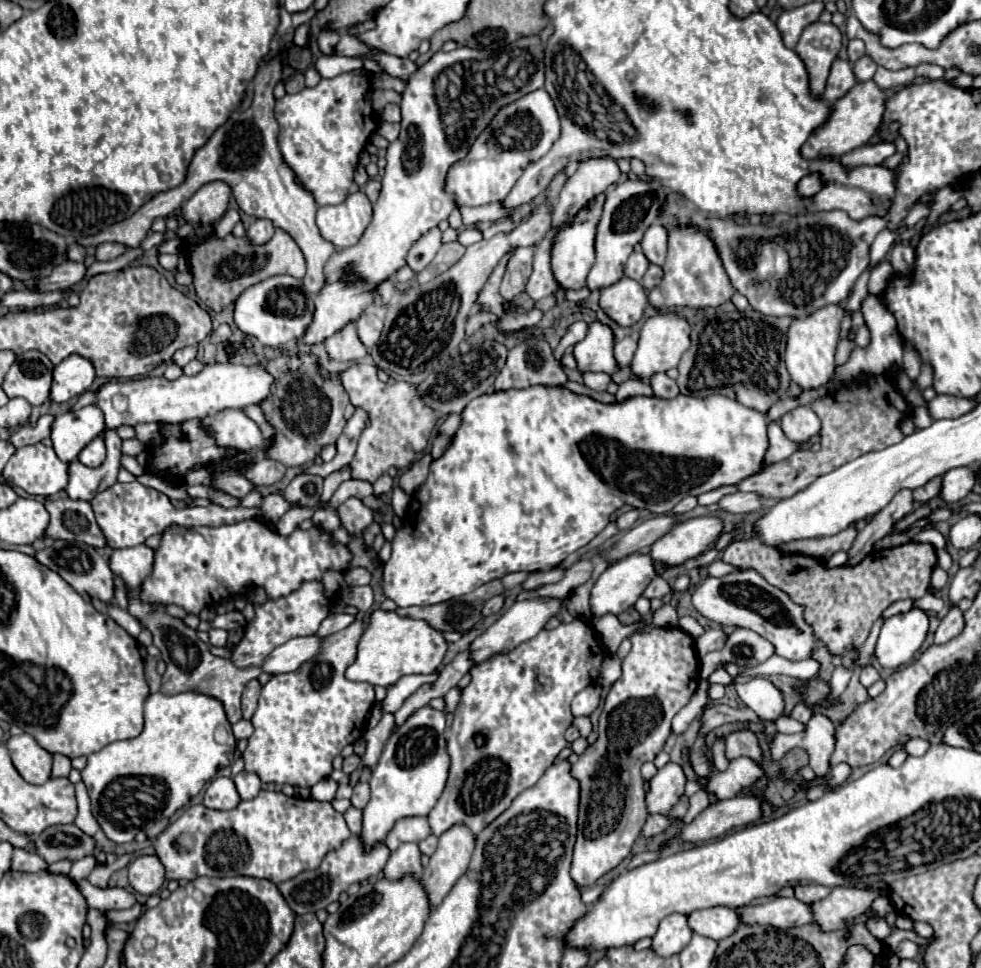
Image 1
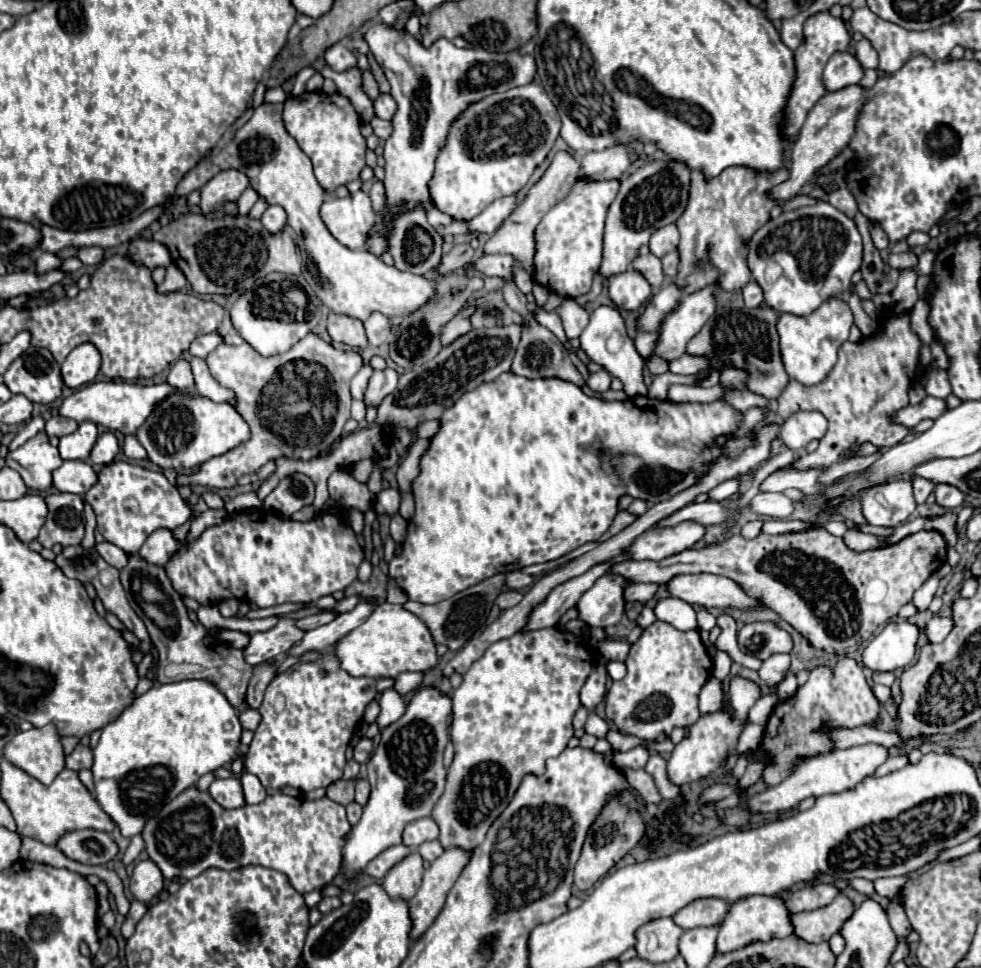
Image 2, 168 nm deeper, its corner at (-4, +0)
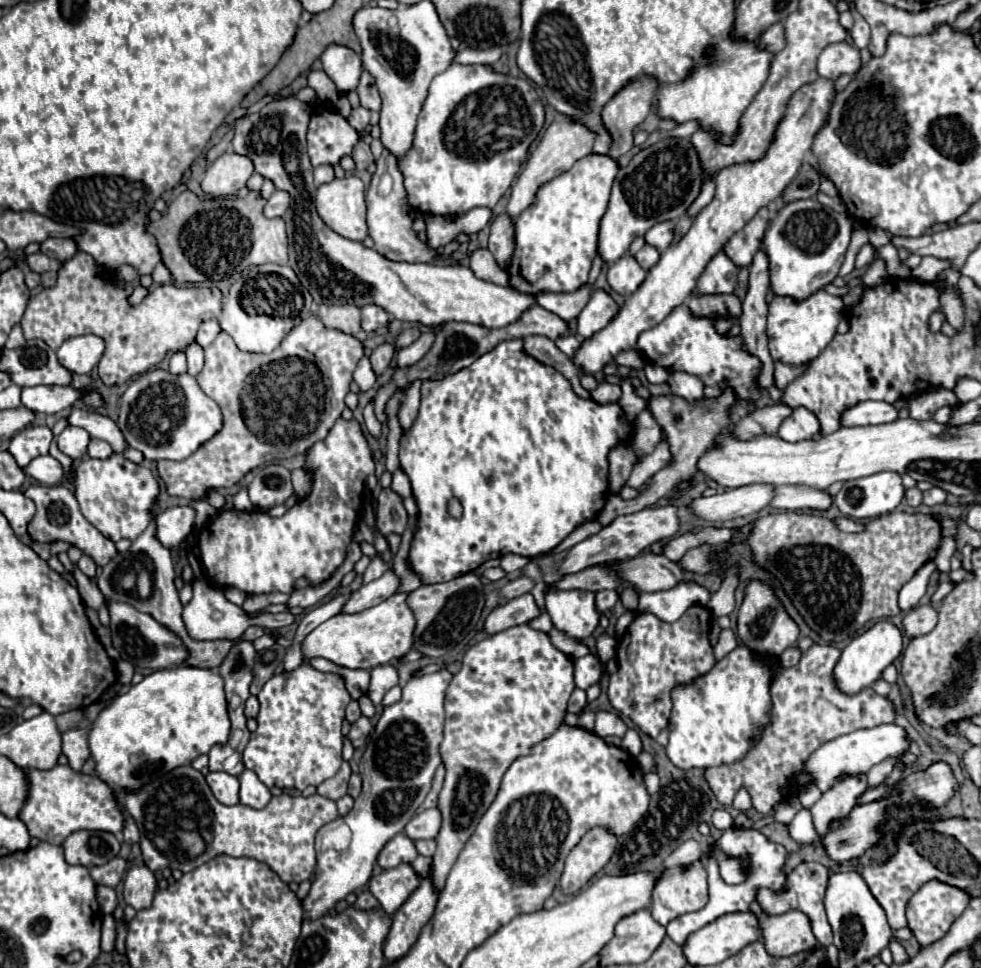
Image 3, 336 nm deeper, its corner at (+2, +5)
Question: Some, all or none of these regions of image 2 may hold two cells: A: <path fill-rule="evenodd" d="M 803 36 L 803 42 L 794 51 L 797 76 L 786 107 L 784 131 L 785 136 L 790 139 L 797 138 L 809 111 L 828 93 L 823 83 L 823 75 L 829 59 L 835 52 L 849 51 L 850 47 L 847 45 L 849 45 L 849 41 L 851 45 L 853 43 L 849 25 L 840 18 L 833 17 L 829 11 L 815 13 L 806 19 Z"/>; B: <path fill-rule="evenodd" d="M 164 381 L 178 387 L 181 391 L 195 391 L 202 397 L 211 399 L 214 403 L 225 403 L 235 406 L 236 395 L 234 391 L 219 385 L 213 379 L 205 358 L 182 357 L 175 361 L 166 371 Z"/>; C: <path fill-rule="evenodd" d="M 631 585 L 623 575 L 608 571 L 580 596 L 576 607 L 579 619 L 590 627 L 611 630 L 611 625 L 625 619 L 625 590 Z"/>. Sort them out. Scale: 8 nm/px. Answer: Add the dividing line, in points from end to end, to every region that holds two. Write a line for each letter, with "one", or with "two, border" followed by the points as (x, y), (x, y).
A: one
B: two, border (188, 359), (193, 378), (193, 390)
C: one

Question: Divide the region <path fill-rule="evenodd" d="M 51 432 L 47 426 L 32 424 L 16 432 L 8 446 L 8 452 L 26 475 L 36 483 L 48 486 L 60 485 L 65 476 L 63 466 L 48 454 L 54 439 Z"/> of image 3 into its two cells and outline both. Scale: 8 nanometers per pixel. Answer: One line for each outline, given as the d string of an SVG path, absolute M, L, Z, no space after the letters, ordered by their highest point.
M32 424L16 432L10 439L8 452L12 454L18 466L25 469L33 458L48 454L54 439L52 430L47 426Z
M51 454L33 458L33 461L25 466L24 472L32 477L34 482L48 486L60 485L65 476L63 466Z

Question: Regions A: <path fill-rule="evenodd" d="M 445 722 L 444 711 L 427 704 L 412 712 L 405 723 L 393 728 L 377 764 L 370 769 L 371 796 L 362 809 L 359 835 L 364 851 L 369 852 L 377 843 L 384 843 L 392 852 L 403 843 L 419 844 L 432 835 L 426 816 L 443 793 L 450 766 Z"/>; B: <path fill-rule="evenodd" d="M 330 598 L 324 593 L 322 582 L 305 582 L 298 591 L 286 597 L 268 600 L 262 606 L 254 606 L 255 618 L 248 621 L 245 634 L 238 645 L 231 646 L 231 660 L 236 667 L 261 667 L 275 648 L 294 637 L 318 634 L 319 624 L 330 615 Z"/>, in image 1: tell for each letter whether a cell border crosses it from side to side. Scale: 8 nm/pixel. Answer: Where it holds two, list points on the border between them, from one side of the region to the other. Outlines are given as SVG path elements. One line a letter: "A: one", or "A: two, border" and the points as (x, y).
A: two, border (425, 816), (415, 815), (400, 818), (386, 835), (384, 842)
B: one

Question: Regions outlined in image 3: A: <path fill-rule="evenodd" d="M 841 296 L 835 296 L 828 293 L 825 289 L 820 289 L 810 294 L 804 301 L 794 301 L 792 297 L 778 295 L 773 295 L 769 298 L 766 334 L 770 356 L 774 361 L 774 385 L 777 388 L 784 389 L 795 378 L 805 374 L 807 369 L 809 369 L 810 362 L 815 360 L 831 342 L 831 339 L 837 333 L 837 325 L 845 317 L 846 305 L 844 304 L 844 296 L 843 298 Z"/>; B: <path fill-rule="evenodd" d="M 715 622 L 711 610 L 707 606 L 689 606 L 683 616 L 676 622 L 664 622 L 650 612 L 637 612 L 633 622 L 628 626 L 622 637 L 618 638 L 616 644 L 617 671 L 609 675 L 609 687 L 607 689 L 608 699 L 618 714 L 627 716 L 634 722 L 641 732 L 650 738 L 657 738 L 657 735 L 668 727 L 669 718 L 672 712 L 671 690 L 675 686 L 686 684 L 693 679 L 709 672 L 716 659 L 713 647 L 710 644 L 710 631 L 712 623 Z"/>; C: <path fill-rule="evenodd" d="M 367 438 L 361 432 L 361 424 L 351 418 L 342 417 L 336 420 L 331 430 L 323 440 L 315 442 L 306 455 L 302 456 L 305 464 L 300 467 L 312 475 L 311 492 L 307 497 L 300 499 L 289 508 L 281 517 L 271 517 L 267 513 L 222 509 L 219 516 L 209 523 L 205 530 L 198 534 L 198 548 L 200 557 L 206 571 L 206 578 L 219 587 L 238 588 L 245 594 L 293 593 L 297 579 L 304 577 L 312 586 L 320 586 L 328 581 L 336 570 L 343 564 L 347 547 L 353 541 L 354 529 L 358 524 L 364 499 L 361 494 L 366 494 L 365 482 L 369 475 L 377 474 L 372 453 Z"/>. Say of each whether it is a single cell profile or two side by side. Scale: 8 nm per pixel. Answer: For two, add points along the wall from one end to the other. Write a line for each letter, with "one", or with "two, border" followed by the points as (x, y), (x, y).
A: two, border (774, 361), (778, 360), (790, 365), (809, 363)
B: one
C: one

